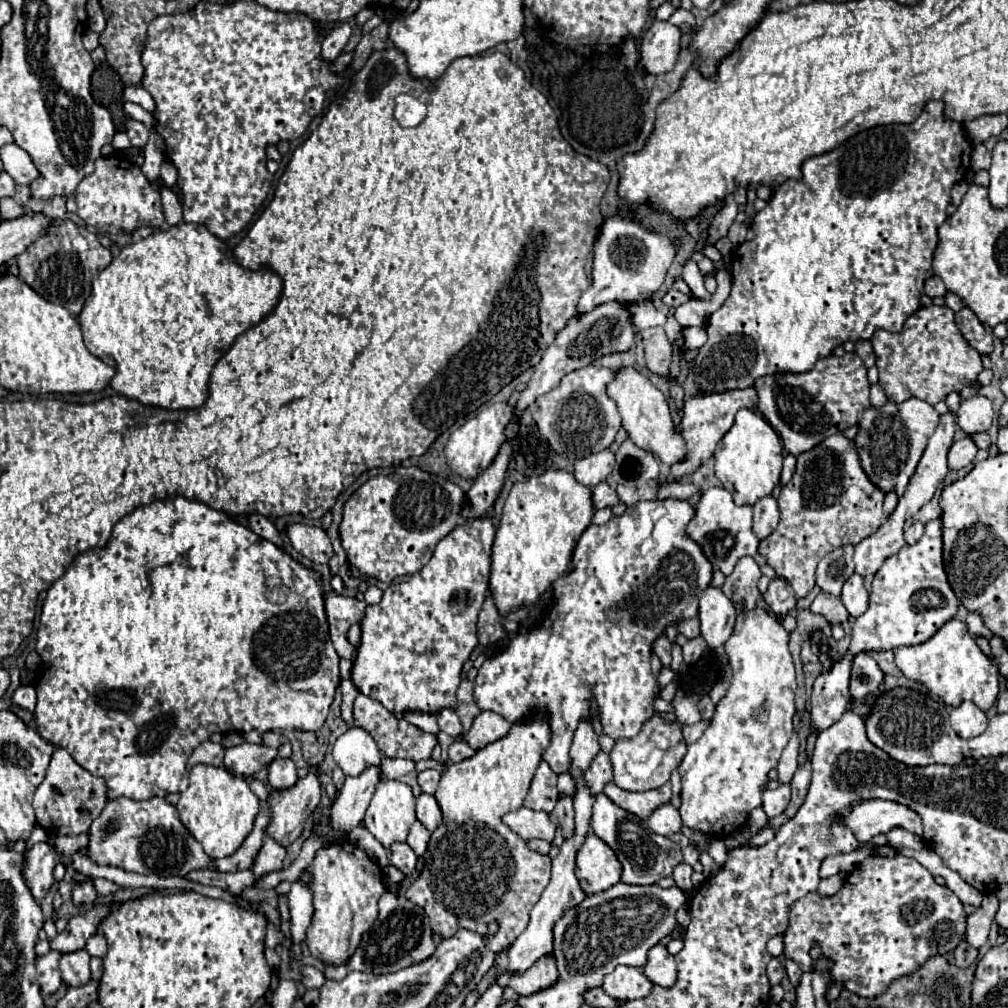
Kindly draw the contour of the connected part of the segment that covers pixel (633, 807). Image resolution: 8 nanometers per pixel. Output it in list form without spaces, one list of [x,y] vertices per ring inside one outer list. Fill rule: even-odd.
[[[609,782],[603,792],[613,802],[617,802],[617,806],[621,806],[623,810],[629,810],[631,814],[639,816],[641,820],[647,820],[655,808],[659,808],[671,800],[671,784],[669,782],[655,790],[647,790],[647,792],[627,792],[627,790],[617,788],[613,782]]]

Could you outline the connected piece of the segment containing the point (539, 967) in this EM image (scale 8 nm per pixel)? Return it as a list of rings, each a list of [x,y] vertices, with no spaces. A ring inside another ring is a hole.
[[[553,954],[541,956],[529,970],[525,972],[509,972],[505,970],[503,974],[497,976],[497,982],[501,988],[513,988],[521,996],[531,996],[537,994],[539,990],[551,988],[559,980],[559,970],[557,970],[557,960]]]

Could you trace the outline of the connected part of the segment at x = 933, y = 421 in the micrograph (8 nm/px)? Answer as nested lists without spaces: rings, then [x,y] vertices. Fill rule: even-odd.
[[[909,398],[901,404],[887,402],[883,408],[865,410],[855,436],[863,470],[869,474],[869,478],[873,478],[873,482],[877,482],[877,486],[881,486],[881,490],[895,490],[901,496],[937,424],[939,414],[935,408],[919,398]]]

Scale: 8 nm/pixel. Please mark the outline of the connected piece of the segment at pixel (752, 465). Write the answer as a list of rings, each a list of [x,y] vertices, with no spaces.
[[[741,408],[735,414],[731,430],[717,444],[713,458],[715,458],[715,476],[731,492],[735,504],[753,506],[759,498],[769,496],[771,490],[777,486],[781,474],[783,446],[777,432],[769,426],[769,422],[765,422],[765,418],[761,418],[757,410]]]

